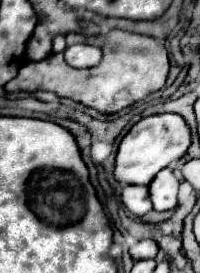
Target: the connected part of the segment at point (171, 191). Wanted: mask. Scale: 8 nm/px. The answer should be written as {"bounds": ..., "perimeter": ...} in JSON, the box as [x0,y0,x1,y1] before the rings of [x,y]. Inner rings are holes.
{"bounds":[149,169,179,211],"perimeter":[[[161,169],[149,185],[149,195],[155,211],[171,211],[177,207],[177,189],[179,181],[171,169]]]}

